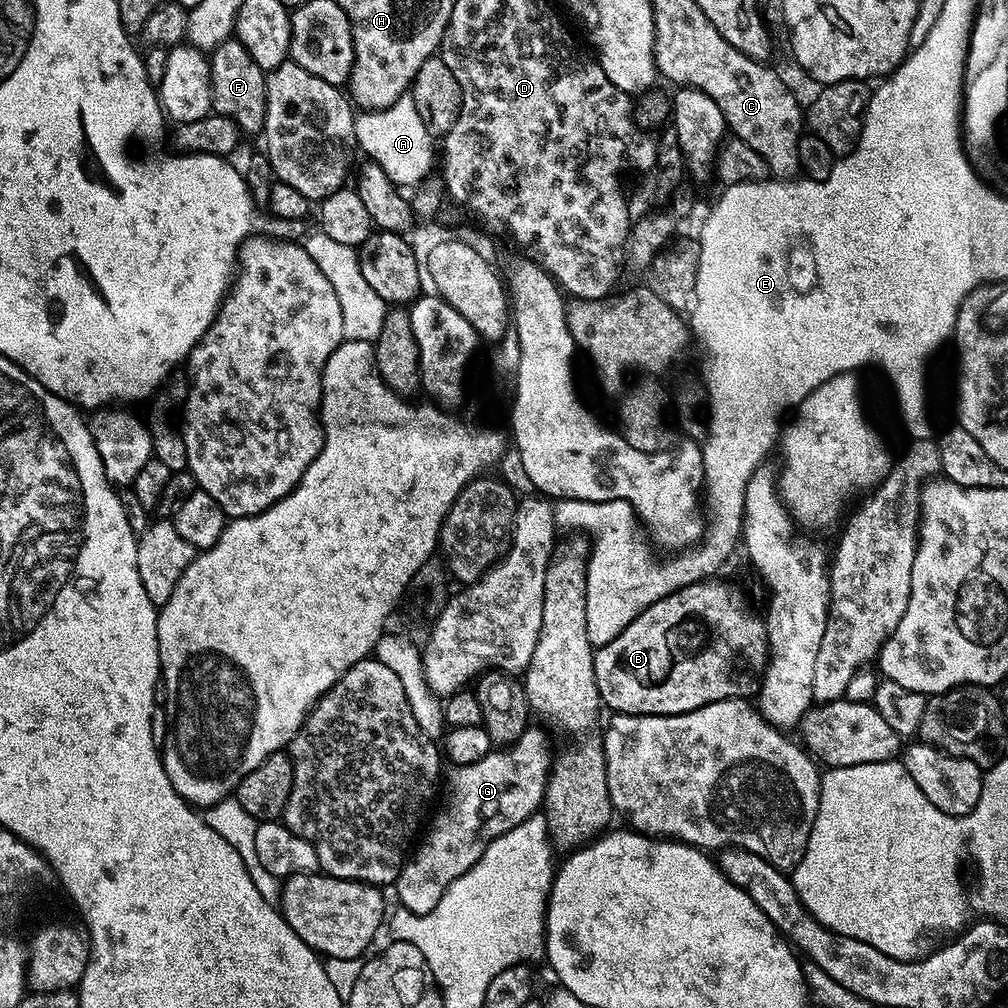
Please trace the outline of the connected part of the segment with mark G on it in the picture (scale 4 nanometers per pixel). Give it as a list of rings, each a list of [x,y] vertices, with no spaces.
[[[529,726],[516,739],[515,744],[505,747],[503,750],[490,751],[486,754],[486,758],[473,764],[453,767],[451,769],[453,772],[449,776],[447,773],[446,776],[448,801],[445,802],[444,809],[437,814],[432,829],[428,833],[426,833],[427,831],[423,833],[425,836],[424,841],[422,841],[423,836],[419,841],[420,849],[418,849],[418,844],[414,858],[405,863],[400,877],[396,879],[394,891],[396,891],[397,898],[404,903],[401,905],[415,916],[425,916],[430,910],[434,910],[434,906],[438,906],[445,890],[459,876],[466,874],[466,870],[470,870],[470,866],[474,866],[474,862],[478,862],[478,858],[482,858],[486,846],[490,846],[490,842],[494,842],[494,838],[506,834],[506,830],[514,830],[514,826],[518,826],[526,818],[537,815],[538,809],[544,802],[548,773],[551,772],[553,763],[554,751],[552,752],[551,746],[548,745],[547,734],[536,726]]]

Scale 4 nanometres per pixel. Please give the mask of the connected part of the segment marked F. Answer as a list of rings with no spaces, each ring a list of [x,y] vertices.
[[[229,38],[213,49],[212,65],[212,112],[226,116],[240,127],[241,133],[259,133],[266,118],[266,74],[250,56],[250,50],[242,42]]]

